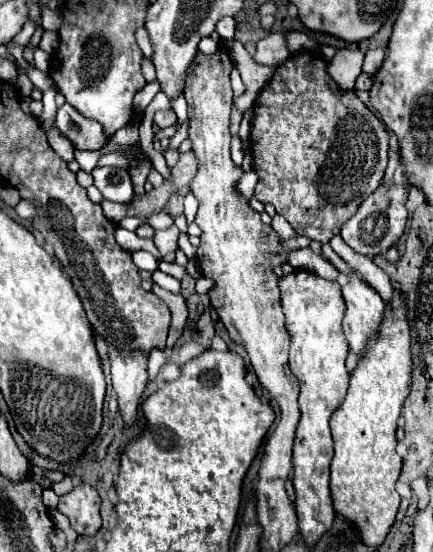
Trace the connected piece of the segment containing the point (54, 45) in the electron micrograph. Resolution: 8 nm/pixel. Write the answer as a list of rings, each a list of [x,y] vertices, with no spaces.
[[[44,31],[44,35],[42,35],[42,41],[40,41],[40,45],[38,45],[42,51],[46,51],[46,53],[56,53],[56,49],[58,49],[58,33],[56,31]]]

